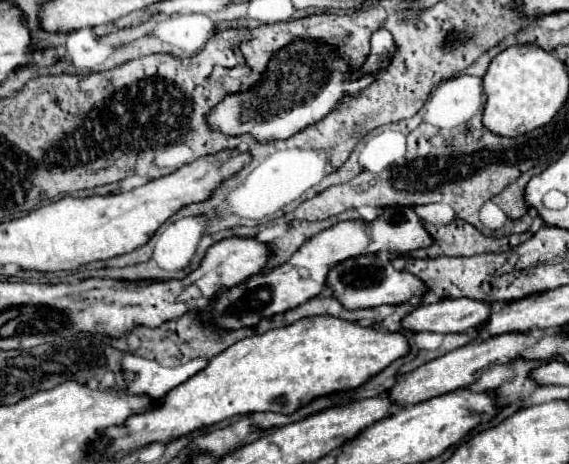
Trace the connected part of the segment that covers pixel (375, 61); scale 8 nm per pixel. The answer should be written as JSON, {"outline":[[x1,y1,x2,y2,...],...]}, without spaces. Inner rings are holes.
{"outline":[[378,30,372,36,372,54,368,56,366,64,364,64,364,76,356,82,346,82,344,76,348,74,348,66,336,58,334,54,334,46,326,46,326,44,318,44,318,42,306,42,306,40,296,40,292,44,288,44,286,48,282,48,280,52,276,52,276,56,270,60,268,70,266,70,266,80,244,94,230,94,226,96,208,116,210,124,218,130,222,130,224,134,252,134,258,142,268,142,268,140,276,140,276,138,290,138,292,134,300,132,302,128,306,128,308,124,324,118,344,94,358,94,360,90,364,90,370,82,372,82,372,74,376,70,380,70,382,66,388,64,388,56,394,50,394,42,392,42,392,34,388,30]]}

